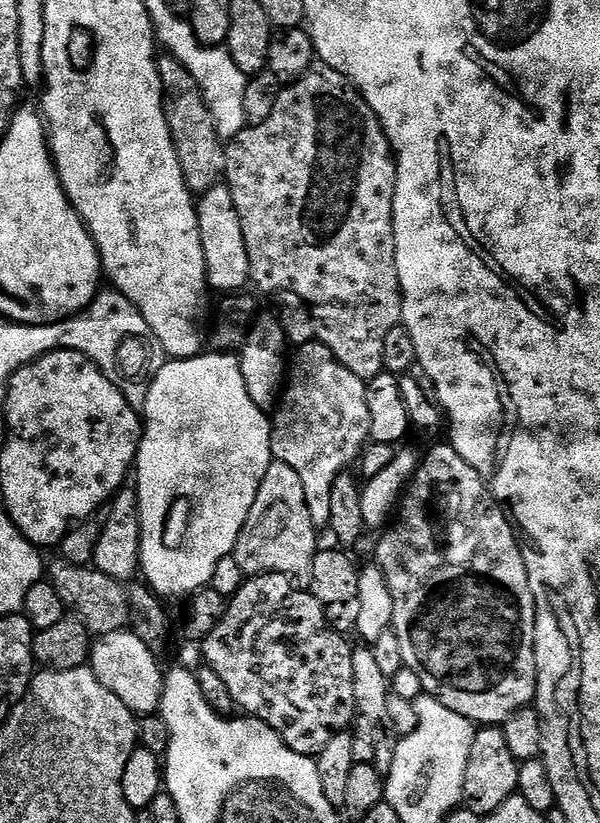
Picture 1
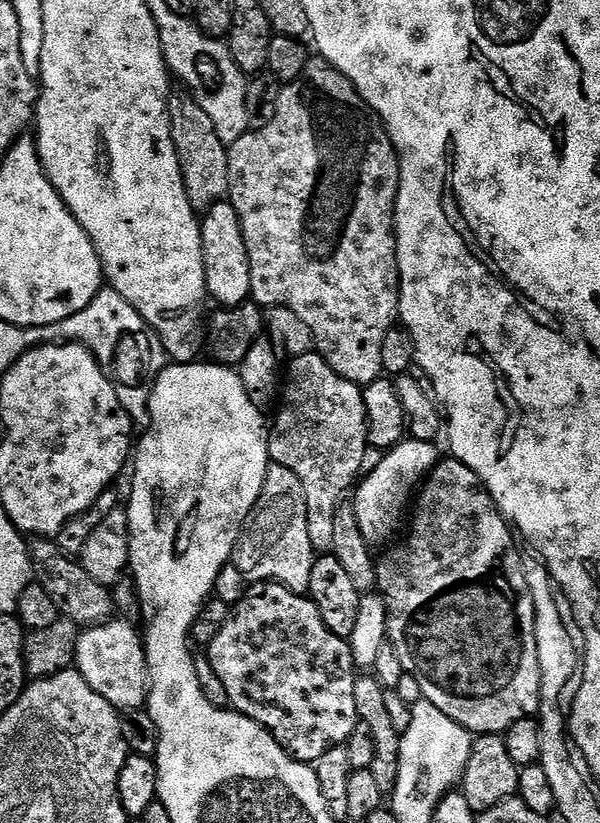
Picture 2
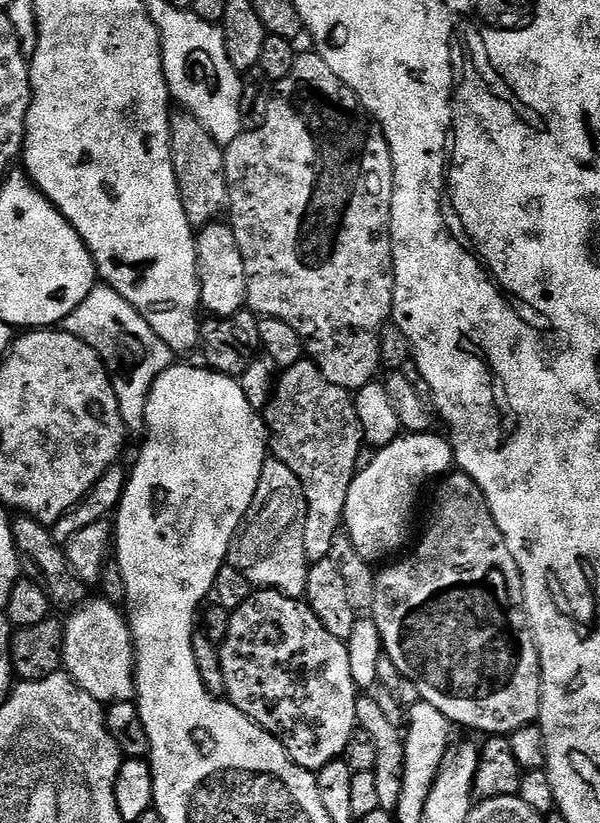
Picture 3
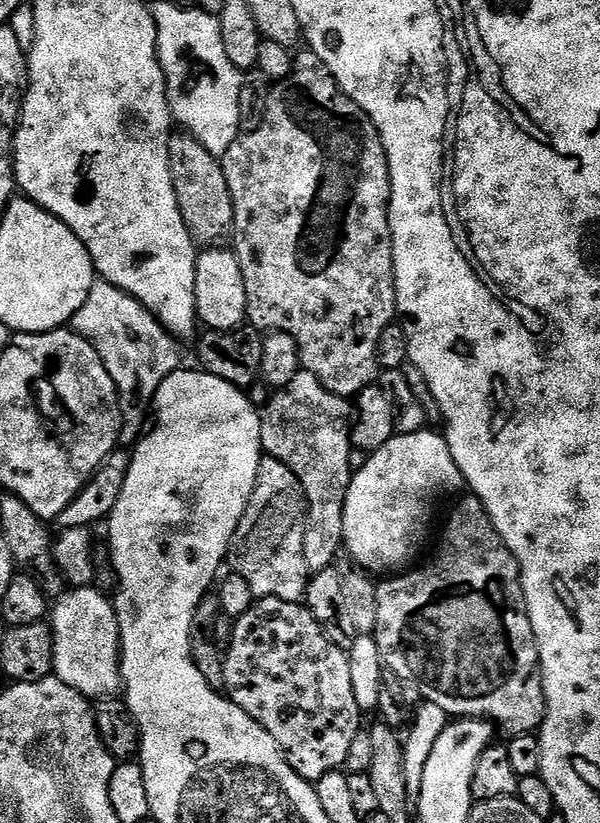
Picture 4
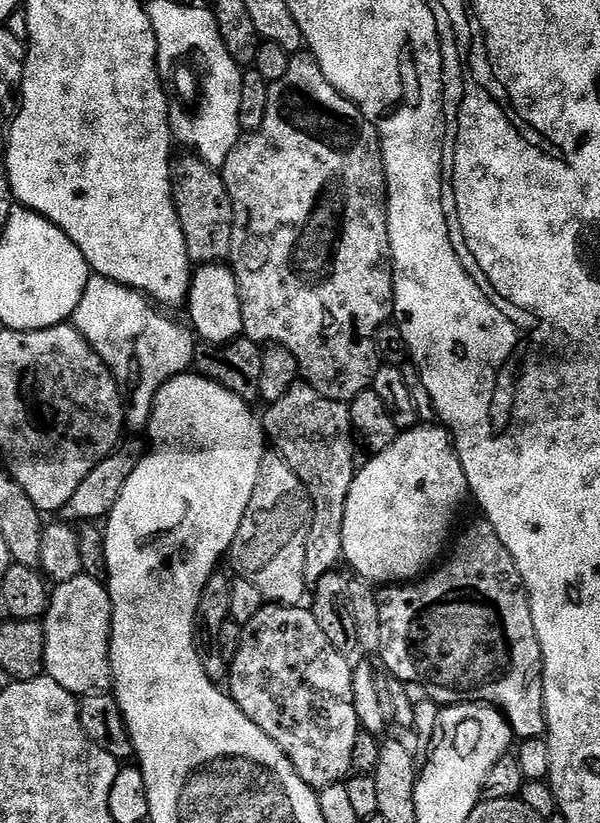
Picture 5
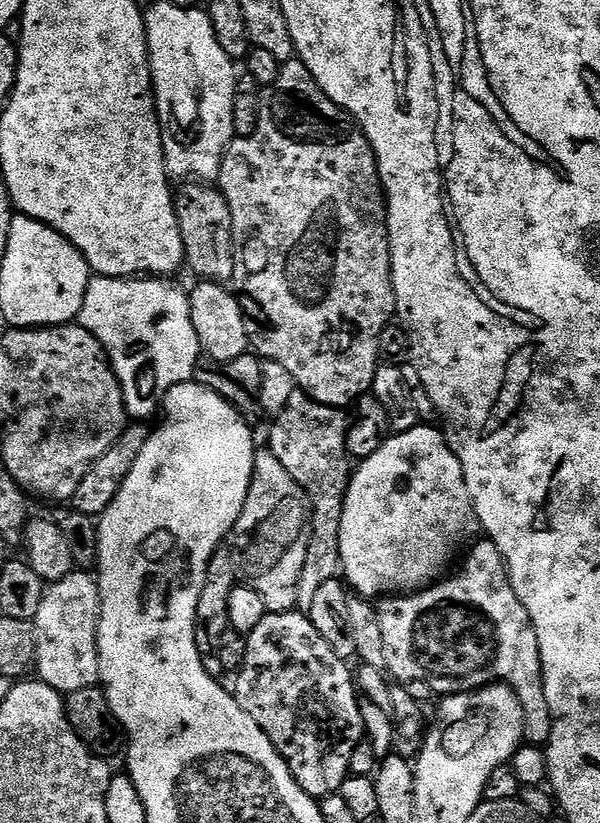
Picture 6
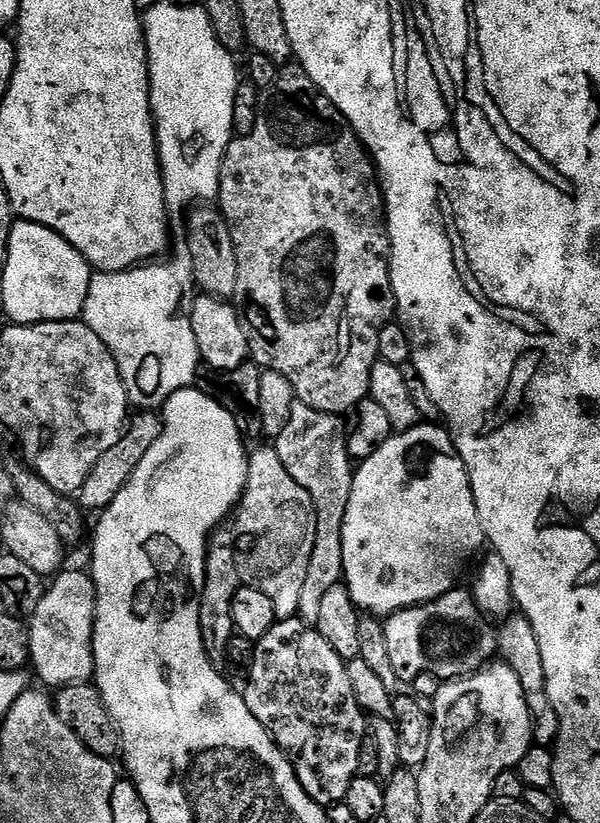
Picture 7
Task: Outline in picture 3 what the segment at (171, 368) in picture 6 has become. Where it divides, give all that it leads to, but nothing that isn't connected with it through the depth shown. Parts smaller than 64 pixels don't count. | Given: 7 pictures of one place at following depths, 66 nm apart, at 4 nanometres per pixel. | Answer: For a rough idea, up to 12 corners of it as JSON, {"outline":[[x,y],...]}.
{"outline":[[97,286],[62,328],[100,355],[125,433],[174,354],[122,294]]}

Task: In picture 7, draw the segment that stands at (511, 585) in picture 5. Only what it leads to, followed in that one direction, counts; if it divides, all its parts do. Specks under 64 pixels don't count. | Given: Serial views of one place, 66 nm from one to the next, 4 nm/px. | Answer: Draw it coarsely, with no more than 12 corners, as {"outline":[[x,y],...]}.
{"outline":[[471,591],[387,617],[394,674],[441,682],[479,672],[500,648],[532,715],[555,745],[542,650],[523,614],[499,640]]}

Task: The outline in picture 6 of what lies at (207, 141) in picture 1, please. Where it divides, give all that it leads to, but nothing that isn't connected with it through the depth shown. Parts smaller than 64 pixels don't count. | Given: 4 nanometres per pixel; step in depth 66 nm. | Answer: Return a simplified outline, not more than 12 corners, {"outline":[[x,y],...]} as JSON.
{"outline":[[212,182],[174,192],[184,263],[231,281],[230,206]]}

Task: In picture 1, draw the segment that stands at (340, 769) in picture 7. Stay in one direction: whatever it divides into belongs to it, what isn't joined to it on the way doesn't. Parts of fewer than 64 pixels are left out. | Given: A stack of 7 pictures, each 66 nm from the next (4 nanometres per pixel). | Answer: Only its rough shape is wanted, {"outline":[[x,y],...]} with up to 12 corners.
{"outline":[[290,576],[202,641],[241,713],[315,757],[358,716],[353,645]]}

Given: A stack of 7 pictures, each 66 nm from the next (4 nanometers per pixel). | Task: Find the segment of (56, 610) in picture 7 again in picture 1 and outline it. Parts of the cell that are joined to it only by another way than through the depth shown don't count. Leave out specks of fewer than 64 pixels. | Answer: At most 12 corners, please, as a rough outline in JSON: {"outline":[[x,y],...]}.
{"outline":[[131,630],[99,637],[90,667],[137,717],[160,711],[164,672]]}

